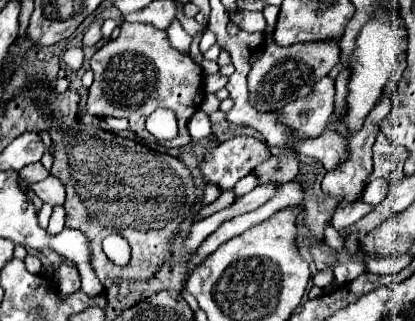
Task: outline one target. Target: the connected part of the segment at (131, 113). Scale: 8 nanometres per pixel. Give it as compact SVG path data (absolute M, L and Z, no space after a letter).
M122 23L120 37L100 47L92 55L90 67L94 71L94 83L88 89L88 113L104 117L126 117L130 121L130 129L136 135L158 145L156 137L146 131L144 121L152 111L160 107L172 109L178 119L178 135L166 145L182 147L192 141L186 125L188 119L200 109L200 103L204 99L204 71L192 61L188 53L176 51L164 31L144 23Z

